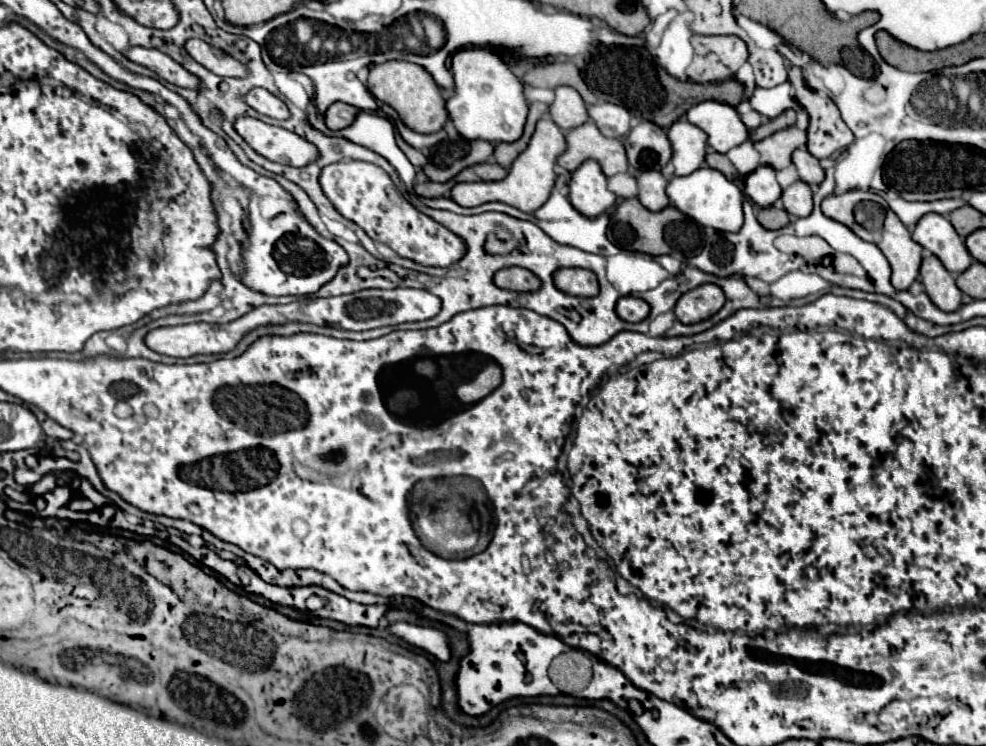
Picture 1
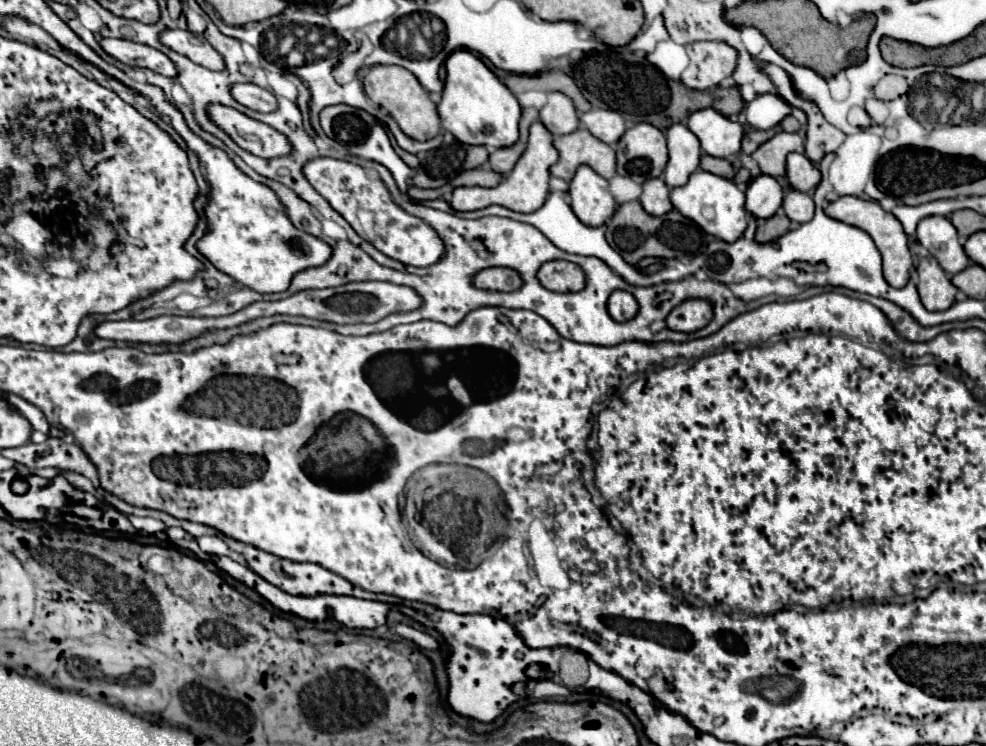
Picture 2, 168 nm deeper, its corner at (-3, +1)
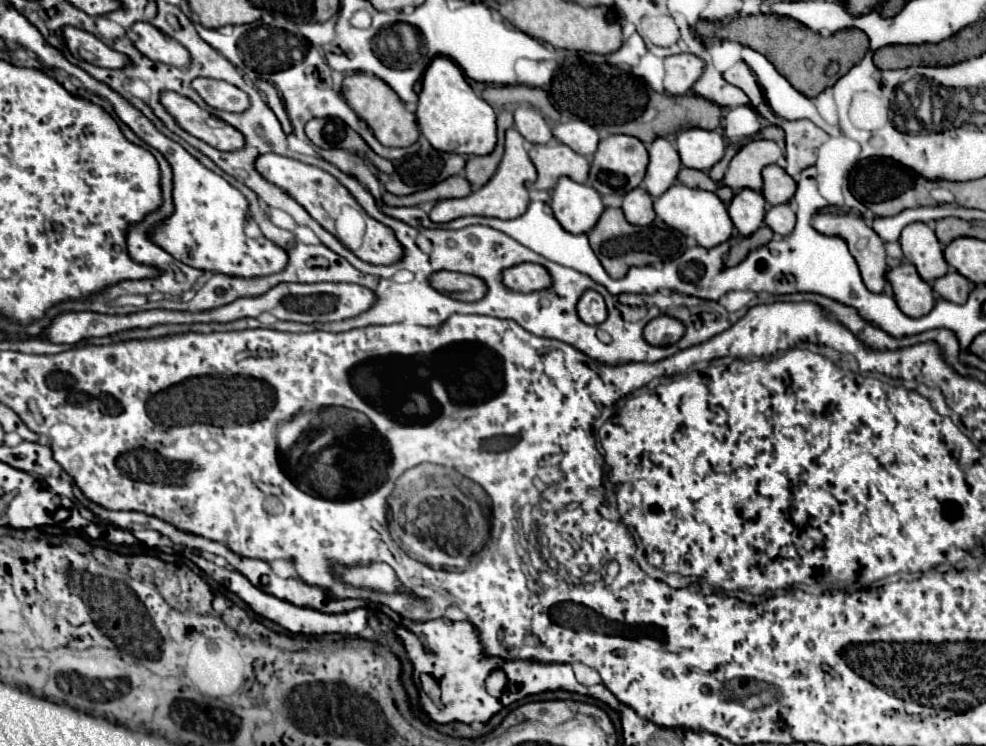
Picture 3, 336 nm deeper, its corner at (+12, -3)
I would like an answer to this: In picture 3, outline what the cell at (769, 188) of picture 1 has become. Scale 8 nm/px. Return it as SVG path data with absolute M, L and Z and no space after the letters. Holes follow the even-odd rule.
M743 188L733 196L729 204L729 216L741 236L753 234L763 224L765 204L767 200L763 198L763 194L751 188Z

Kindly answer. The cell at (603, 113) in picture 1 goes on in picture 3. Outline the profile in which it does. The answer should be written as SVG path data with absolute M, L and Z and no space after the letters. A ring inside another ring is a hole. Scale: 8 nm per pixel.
M569 120L569 122L557 124L553 128L553 136L559 142L569 144L569 148L573 148L575 152L581 152L583 156L595 154L597 146L599 146L597 130L583 120Z

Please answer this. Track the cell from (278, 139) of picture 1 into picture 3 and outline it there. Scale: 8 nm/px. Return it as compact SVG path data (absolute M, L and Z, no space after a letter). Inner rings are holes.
M163 92L161 104L183 130L207 142L209 146L223 152L235 152L245 146L245 136L237 128L225 124L221 118L199 108L193 100L175 92Z

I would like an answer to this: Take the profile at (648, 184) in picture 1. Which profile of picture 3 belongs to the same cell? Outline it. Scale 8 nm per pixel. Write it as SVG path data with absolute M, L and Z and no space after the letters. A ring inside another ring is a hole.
M633 188L631 192L627 192L625 198L623 198L623 206L621 208L625 212L625 218L631 224L637 224L637 226L651 224L653 218L655 218L653 198L651 198L651 194L645 188Z

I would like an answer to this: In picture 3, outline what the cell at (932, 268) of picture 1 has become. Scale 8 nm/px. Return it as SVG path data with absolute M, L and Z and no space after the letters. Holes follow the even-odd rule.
M905 260L901 266L889 270L887 280L893 286L895 300L903 314L919 318L933 310L933 288L917 274L917 268L911 262Z

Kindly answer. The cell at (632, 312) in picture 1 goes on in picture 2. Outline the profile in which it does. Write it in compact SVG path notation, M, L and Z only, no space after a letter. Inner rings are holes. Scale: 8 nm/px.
M614 290L608 296L606 308L608 308L608 314L612 316L612 320L616 320L616 322L626 322L626 320L634 318L638 312L638 304L636 304L634 296L624 290Z

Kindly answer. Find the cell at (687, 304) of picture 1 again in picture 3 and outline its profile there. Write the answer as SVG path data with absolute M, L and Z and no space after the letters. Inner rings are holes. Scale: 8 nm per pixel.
M657 316L643 330L643 338L653 346L675 344L683 334L685 334L685 324L681 324L681 320L671 316Z

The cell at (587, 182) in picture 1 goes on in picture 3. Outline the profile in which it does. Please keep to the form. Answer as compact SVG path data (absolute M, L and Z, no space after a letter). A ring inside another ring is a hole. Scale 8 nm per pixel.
M563 176L551 198L551 208L559 224L573 234L587 234L605 210L601 196L589 184L579 184Z

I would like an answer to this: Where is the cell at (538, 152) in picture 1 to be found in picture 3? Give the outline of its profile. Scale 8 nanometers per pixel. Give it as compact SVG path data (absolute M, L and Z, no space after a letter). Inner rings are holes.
M509 128L507 140L505 140L505 154L503 154L503 160L501 160L501 164L499 164L493 180L489 180L485 186L481 186L479 190L471 192L465 198L439 200L433 206L433 210L429 212L429 218L433 222L437 222L437 224L445 224L445 222L451 222L455 218L473 216L473 214L495 216L495 218L503 218L503 220L517 218L529 206L529 192L527 192L525 182L531 182L535 178L537 178L537 170L535 170L535 164L531 162L529 154L525 150L525 138L517 132L517 128Z

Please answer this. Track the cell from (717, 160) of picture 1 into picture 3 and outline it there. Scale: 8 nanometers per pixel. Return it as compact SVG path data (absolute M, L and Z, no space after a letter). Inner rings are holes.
M681 168L677 180L685 186L691 186L691 188L701 188L701 190L709 190L709 192L715 192L717 190L717 182L713 182L709 178L709 174L701 172L701 170L693 170L693 168Z

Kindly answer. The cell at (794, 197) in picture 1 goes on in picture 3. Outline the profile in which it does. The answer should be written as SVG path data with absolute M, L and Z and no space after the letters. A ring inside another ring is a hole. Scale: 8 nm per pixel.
M777 204L777 206L771 206L765 214L765 224L775 232L775 234L781 234L781 236L787 236L793 228L795 228L795 212L791 208L791 204Z

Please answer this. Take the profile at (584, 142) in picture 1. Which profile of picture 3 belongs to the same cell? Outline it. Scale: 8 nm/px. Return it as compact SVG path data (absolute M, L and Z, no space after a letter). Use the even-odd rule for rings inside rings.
M563 142L529 144L527 152L537 168L537 180L533 182L537 190L551 190L561 176L569 176L581 184L589 178L591 162Z

